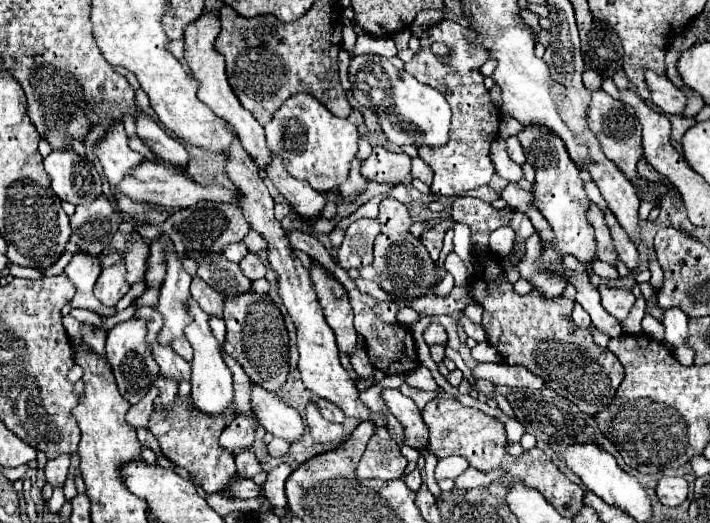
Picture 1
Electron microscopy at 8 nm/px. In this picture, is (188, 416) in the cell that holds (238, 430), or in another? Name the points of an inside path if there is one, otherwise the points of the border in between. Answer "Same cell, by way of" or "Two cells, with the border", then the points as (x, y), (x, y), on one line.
Two cells, with the border (227, 423), (227, 426), (221, 433), (221, 437), (219, 437), (219, 445), (229, 451), (229, 453), (234, 454)

